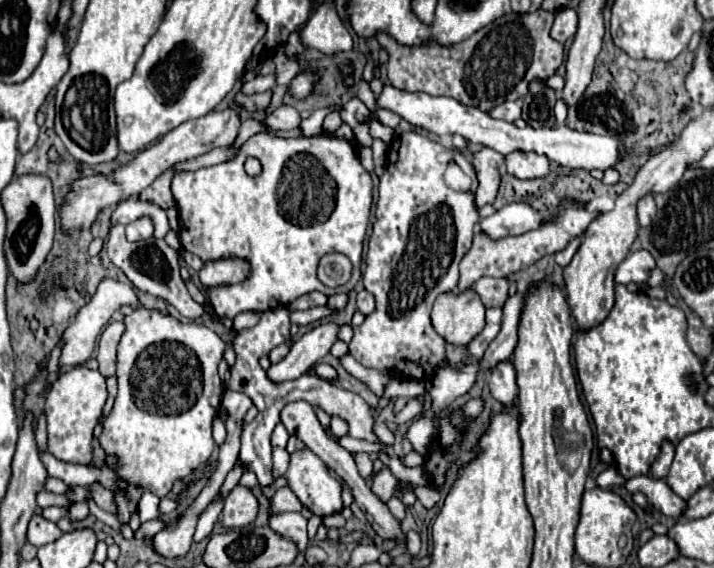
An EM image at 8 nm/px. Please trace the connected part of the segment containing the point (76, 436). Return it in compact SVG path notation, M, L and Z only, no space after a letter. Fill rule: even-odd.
M85 365L73 367L63 373L51 385L45 401L45 417L47 417L47 451L61 461L67 463L83 463L89 465L93 457L91 441L97 419L107 401L105 377L99 371L87 369Z

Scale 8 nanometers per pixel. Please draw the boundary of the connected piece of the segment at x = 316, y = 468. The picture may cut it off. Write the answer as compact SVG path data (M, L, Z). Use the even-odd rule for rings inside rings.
M295 451L285 477L293 493L311 513L325 517L341 511L341 481L313 451Z

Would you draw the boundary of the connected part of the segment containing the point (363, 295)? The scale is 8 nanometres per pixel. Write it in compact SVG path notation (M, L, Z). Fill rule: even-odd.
M359 291L357 293L357 309L363 313L363 315L369 315L373 309L375 309L375 299L369 291Z

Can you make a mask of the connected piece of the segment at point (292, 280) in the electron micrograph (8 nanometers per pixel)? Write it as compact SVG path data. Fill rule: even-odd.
M257 133L239 147L233 159L197 171L177 173L171 181L171 193L181 215L179 237L185 243L185 249L201 257L201 261L241 257L251 263L251 275L247 281L237 285L215 287L213 293L207 293L213 311L219 317L227 319L233 319L237 313L243 311L263 313L279 305L289 305L303 293L311 291L321 291L325 295L349 293L361 279L359 263L373 203L371 189L373 189L371 175L359 163L357 149L353 149L351 141L335 135L283 139L271 137L269 133ZM247 157L257 157L261 161L263 173L259 177L249 177L245 173L243 161ZM273 203L279 205L277 215L273 215ZM325 253L345 253L351 259L353 275L349 283L345 283L343 287L329 289L317 279L317 263Z

